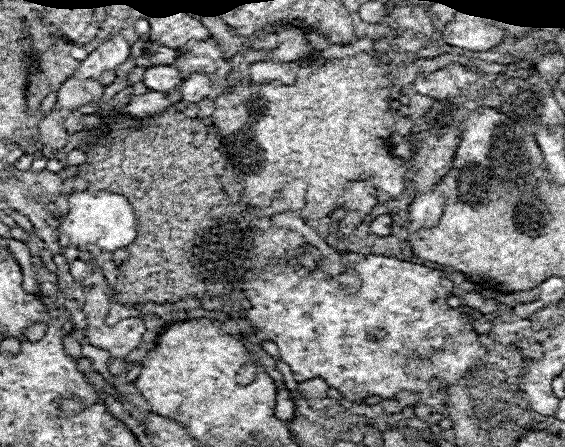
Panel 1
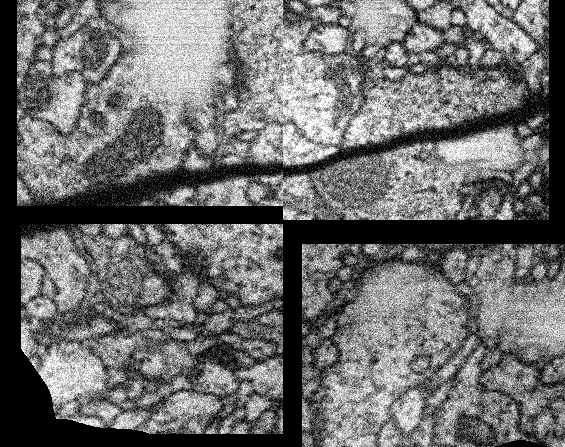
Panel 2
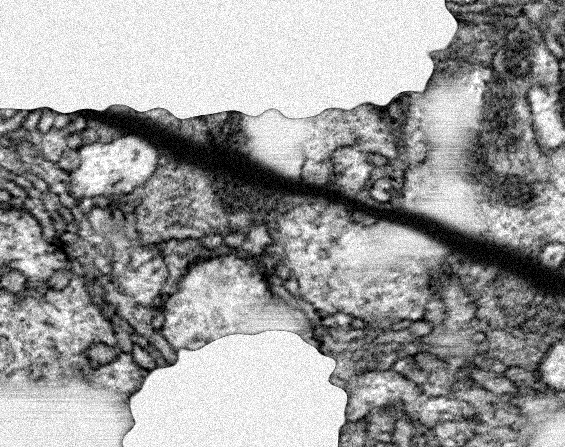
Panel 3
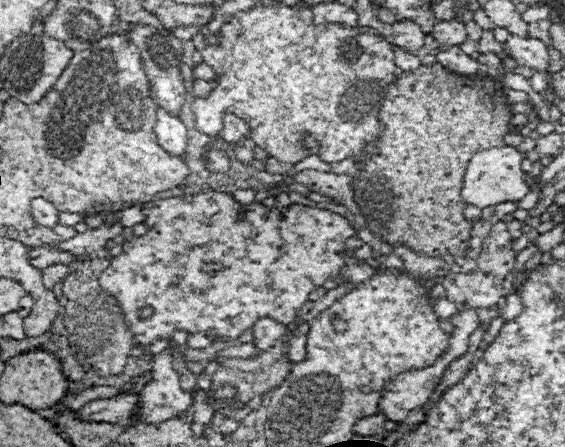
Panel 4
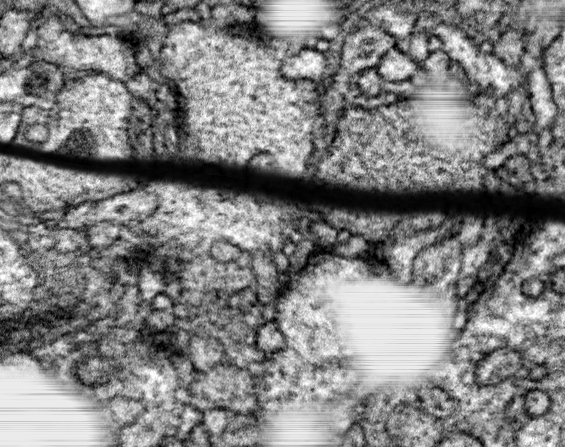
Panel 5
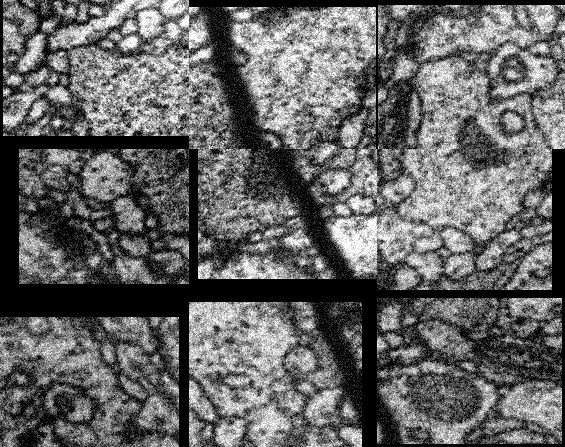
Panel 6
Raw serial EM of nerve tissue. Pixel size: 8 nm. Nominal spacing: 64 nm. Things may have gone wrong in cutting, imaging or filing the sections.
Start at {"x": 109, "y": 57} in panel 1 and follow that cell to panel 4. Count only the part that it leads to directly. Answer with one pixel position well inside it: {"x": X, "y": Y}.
{"x": 501, "y": 12}

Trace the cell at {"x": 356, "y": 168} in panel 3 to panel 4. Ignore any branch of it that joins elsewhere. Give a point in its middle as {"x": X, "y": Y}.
{"x": 233, "y": 129}

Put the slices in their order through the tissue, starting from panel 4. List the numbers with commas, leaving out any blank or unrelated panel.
4, 1, 3, 2, 5, 6

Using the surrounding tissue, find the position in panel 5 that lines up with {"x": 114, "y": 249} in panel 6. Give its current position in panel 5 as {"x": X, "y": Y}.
{"x": 487, "y": 239}

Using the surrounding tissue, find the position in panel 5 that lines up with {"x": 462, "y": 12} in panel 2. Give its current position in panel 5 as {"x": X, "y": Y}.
{"x": 441, "y": 41}

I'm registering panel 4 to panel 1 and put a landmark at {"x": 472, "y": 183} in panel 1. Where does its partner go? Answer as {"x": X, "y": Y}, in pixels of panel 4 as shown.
{"x": 129, "y": 110}

